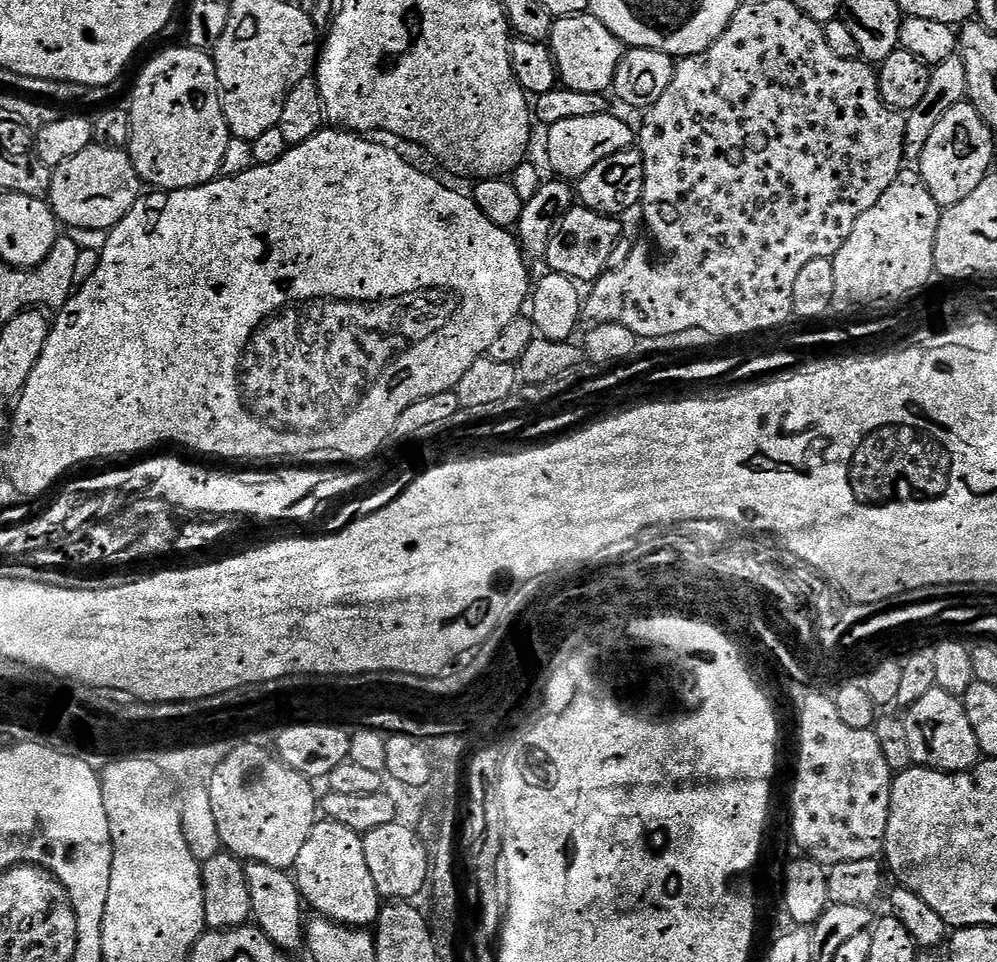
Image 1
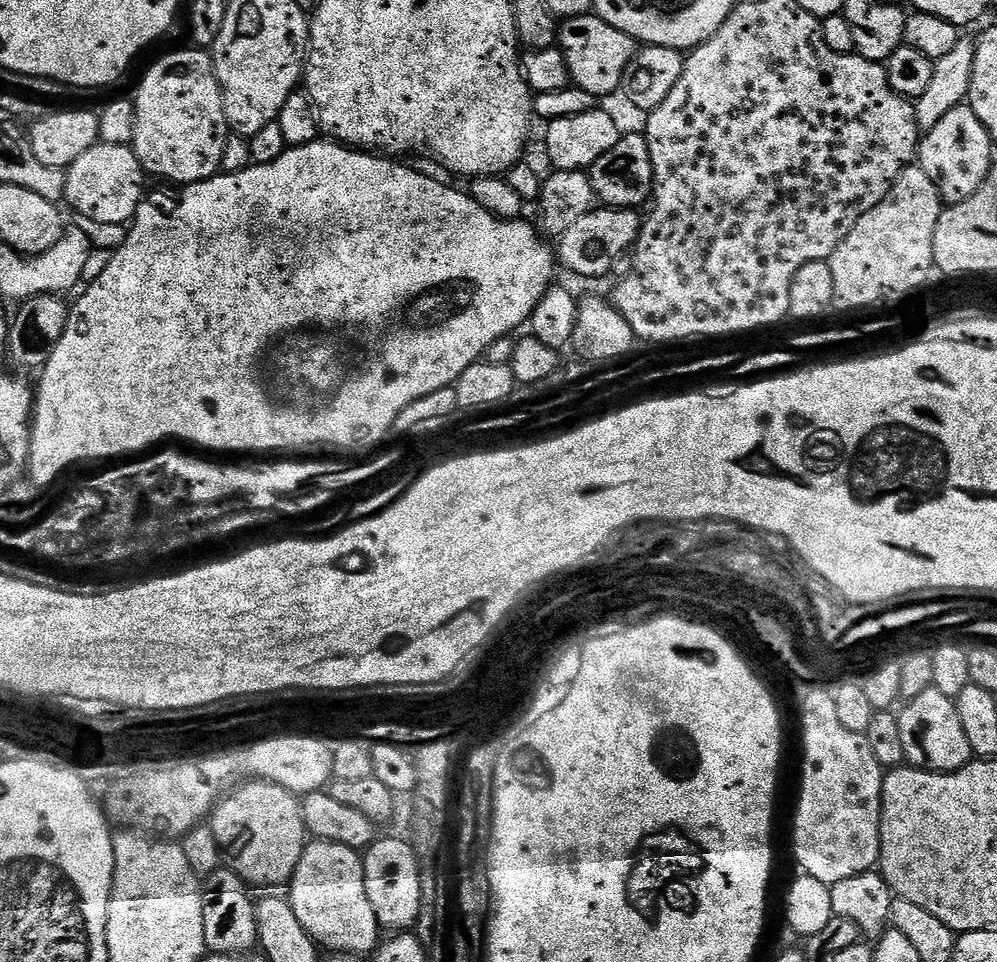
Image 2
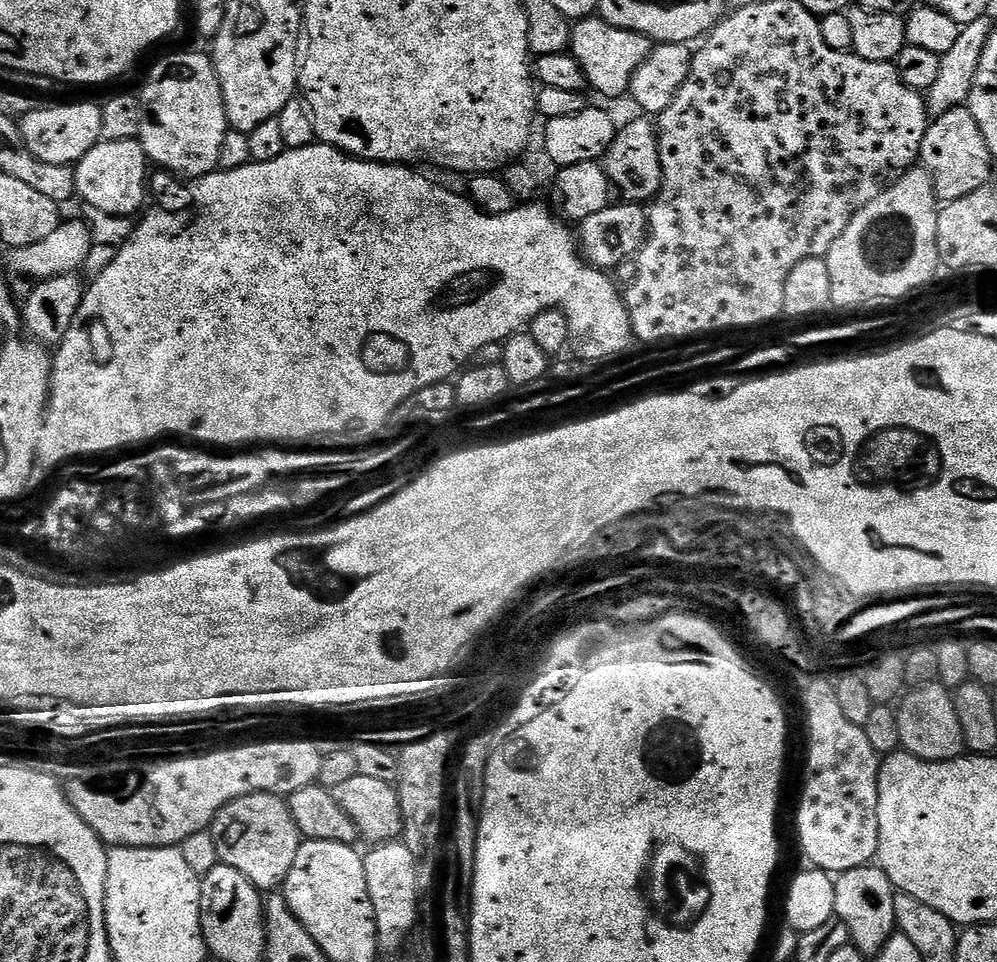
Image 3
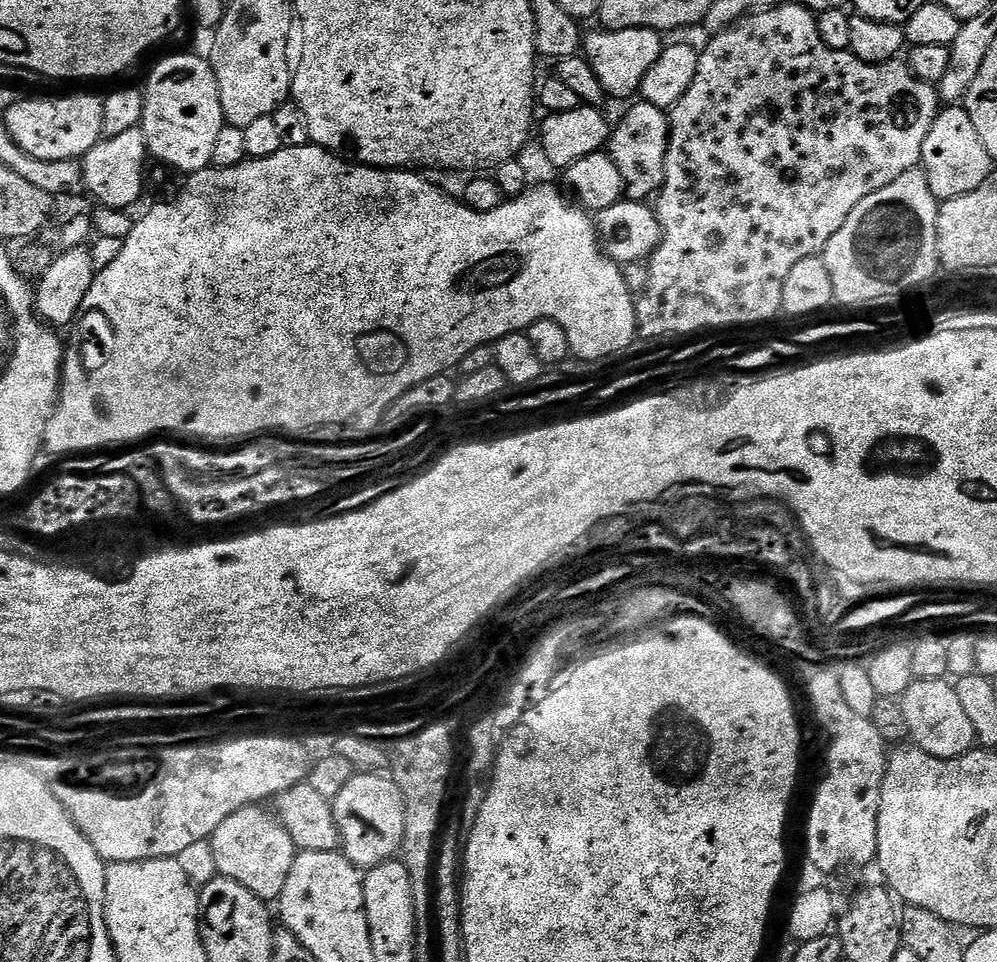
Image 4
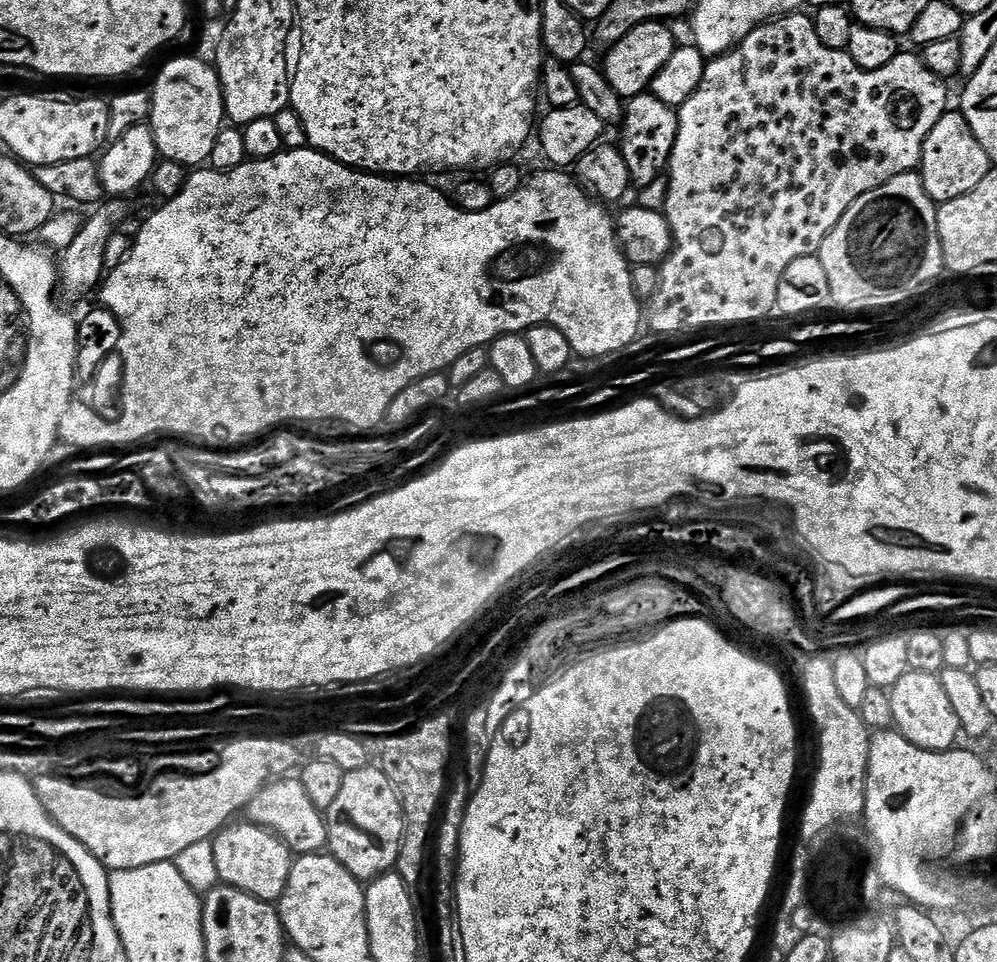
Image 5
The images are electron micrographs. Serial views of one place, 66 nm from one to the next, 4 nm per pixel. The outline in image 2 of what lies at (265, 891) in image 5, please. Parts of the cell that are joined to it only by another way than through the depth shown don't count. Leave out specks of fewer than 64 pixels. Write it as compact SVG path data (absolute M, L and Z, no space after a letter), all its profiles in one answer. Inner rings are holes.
M252 778L247 782L249 784L244 784L241 788L233 787L227 795L217 800L215 808L210 813L212 833L232 871L237 872L249 885L287 885L291 881L294 870L298 866L306 847L304 809L301 801L298 799L297 793L283 788L273 780Z

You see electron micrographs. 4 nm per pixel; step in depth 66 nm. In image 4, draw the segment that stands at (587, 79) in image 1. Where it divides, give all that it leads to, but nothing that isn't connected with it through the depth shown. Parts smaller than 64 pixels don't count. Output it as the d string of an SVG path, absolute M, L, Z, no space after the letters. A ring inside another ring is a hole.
M654 28L599 31L592 32L589 36L587 33L583 37L582 55L598 78L598 82L602 82L605 93L609 97L617 96L618 99L627 101L639 93L642 78L664 52L665 37Z

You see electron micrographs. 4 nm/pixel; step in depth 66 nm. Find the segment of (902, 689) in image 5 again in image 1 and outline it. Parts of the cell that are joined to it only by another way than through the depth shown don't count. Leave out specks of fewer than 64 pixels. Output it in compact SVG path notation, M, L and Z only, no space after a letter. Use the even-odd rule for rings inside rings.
M935 686L910 705L902 716L906 738L910 741L913 765L935 772L969 772L980 763L978 738L966 718L963 699Z

